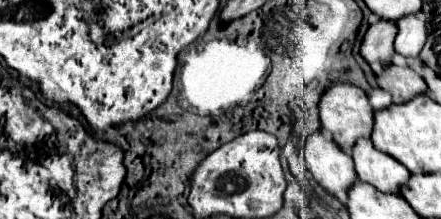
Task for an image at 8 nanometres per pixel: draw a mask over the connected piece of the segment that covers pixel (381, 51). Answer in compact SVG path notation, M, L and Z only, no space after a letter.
M379 20L369 26L363 44L361 44L361 56L369 62L369 66L379 74L383 66L389 66L395 54L395 36L397 36L397 26L395 22L385 22Z

